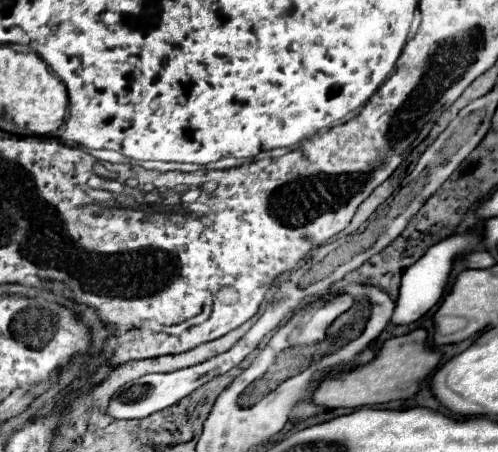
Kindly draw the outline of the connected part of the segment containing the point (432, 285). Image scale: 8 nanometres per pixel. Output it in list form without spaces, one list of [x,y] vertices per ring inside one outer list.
[[[462,234],[462,236],[450,236],[438,244],[434,244],[418,262],[414,262],[402,278],[402,286],[400,286],[400,296],[396,302],[396,310],[392,314],[392,322],[394,324],[410,324],[416,322],[418,318],[422,318],[438,300],[440,294],[448,282],[448,274],[452,270],[452,262],[456,256],[466,254],[470,250],[470,246],[476,242],[478,238],[472,234]]]

